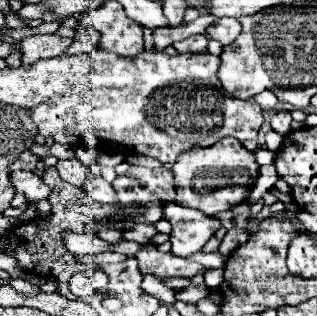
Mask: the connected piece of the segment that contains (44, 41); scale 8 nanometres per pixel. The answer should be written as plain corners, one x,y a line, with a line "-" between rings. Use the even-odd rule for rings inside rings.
56,33
54,35
32,35
32,37
22,39
18,45
22,51
20,65
32,67
32,63
36,63
40,59
60,57
72,45
72,39
64,39

